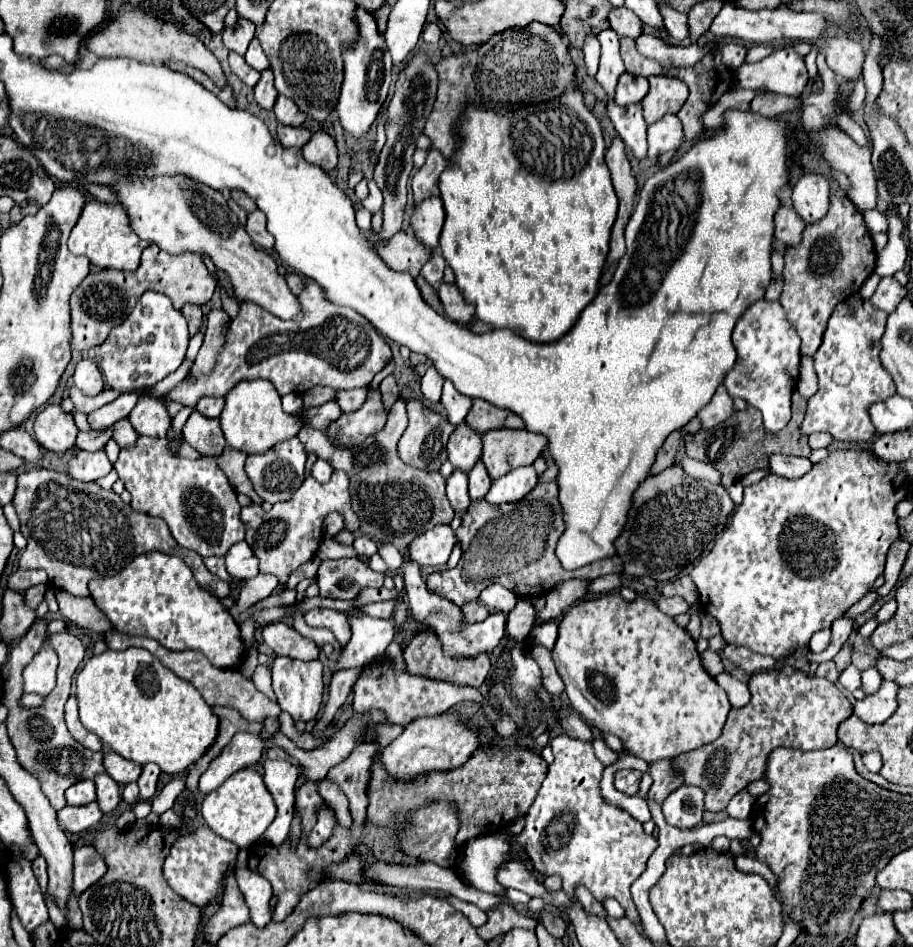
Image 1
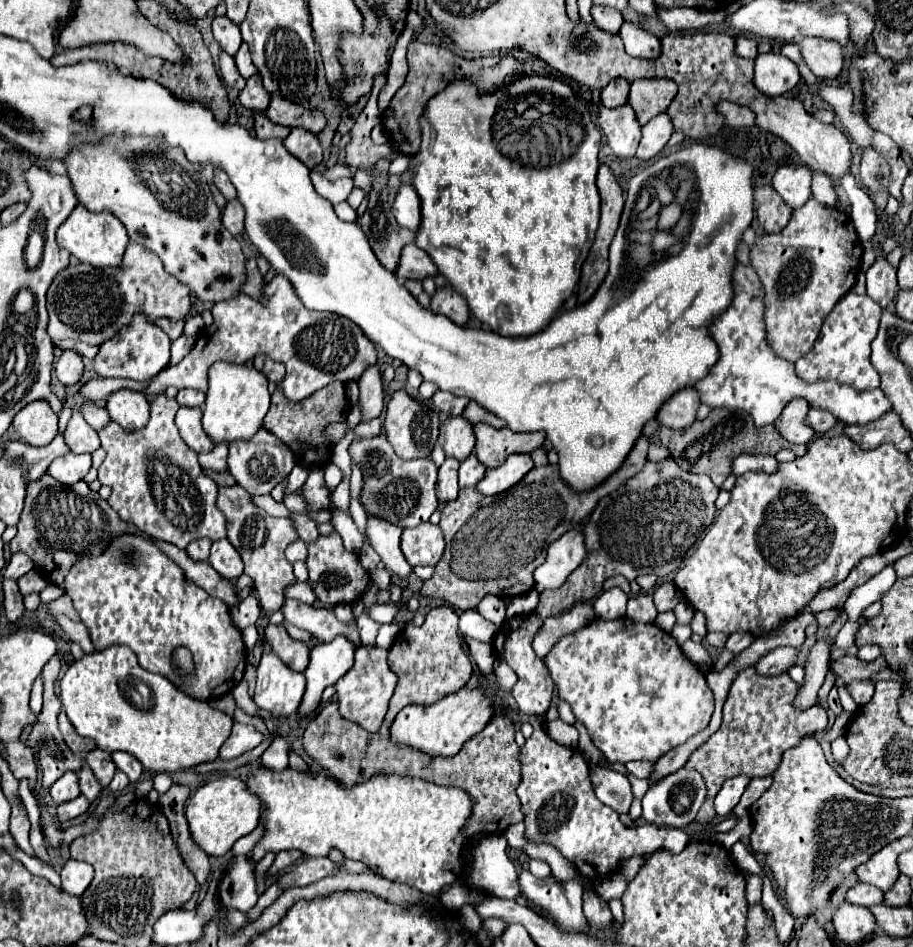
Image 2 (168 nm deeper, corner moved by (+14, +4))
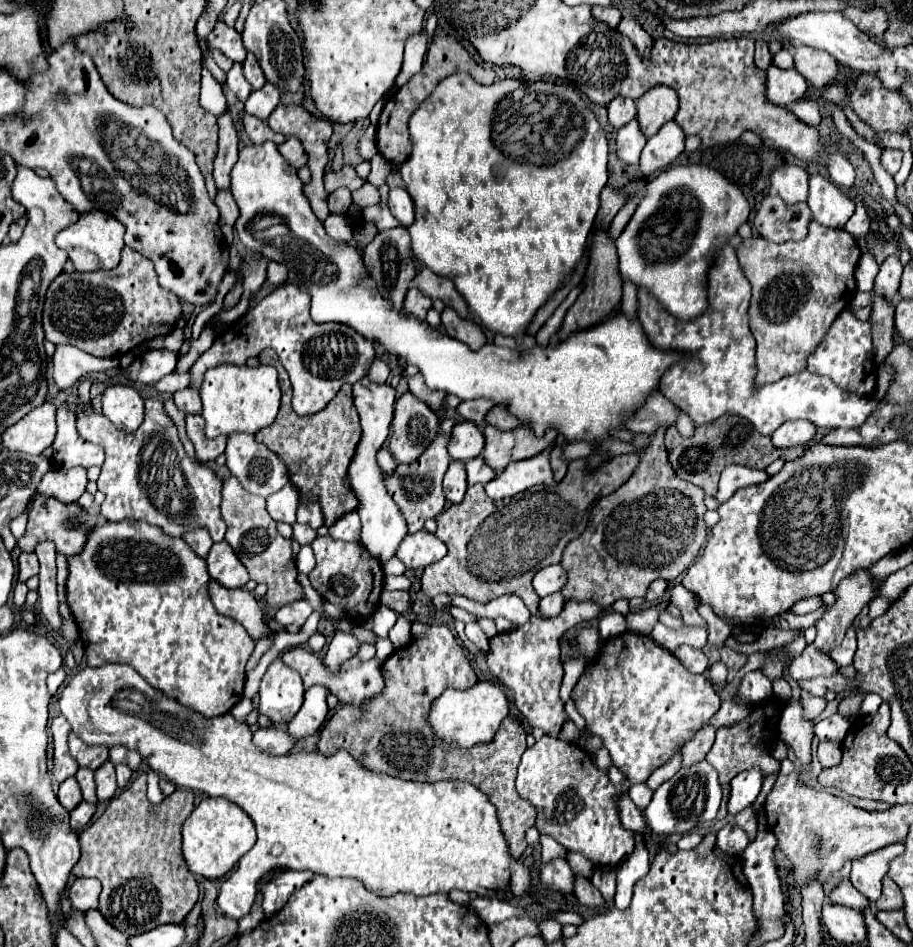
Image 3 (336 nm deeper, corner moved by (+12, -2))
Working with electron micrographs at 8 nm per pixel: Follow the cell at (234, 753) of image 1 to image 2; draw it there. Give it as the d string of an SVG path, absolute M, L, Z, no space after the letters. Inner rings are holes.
M234 723L230 737L226 739L226 743L220 747L220 759L236 759L238 755L254 749L256 745L260 745L262 735L252 727L252 725L242 725L242 723Z

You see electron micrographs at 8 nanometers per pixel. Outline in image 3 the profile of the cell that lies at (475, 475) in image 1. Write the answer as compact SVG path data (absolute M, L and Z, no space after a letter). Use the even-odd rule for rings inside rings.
M482 455L474 457L472 461L468 461L466 463L466 471L468 471L468 485L476 485L476 483L486 485L488 481L492 481L496 477L496 471L490 465L486 465Z

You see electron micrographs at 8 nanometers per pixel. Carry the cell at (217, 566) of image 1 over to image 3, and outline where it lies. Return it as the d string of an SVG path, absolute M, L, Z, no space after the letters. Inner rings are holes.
M192 529L192 531L184 533L182 539L184 539L184 541L192 547L192 551L194 551L196 555L200 555L202 559L208 555L208 551L210 551L210 547L212 547L212 539L210 539L210 535L208 535L206 529Z

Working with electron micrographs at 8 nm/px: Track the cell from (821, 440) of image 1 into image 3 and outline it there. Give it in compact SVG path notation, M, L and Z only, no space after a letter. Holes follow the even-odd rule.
M800 419L800 421L788 421L782 423L774 433L772 433L772 445L774 447L794 447L794 445L808 445L816 435L816 429L812 423Z

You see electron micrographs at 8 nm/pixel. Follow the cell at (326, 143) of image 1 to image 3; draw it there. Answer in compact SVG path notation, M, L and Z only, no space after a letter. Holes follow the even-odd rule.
M288 137L282 145L278 145L278 151L294 169L304 167L306 161L308 161L308 155L304 155L302 143L296 137Z

